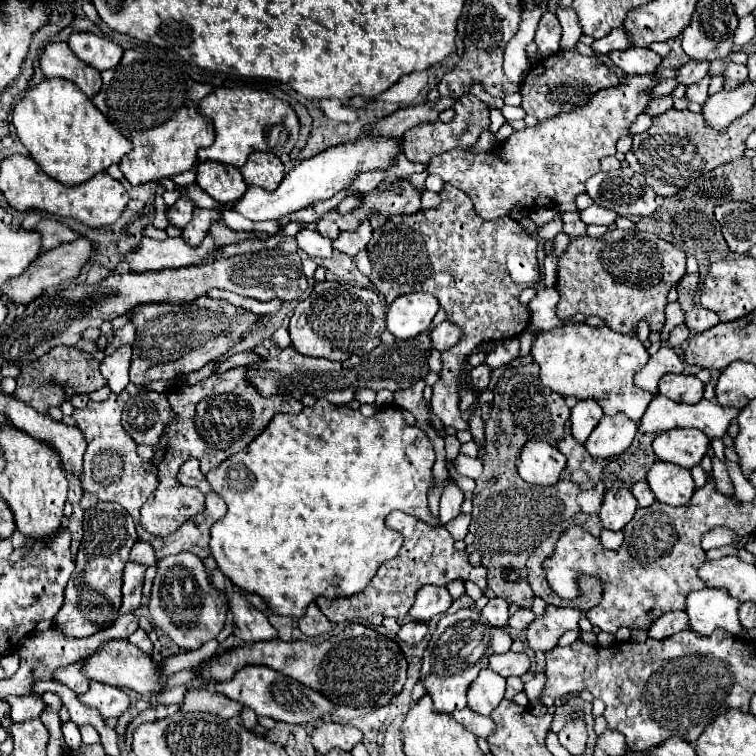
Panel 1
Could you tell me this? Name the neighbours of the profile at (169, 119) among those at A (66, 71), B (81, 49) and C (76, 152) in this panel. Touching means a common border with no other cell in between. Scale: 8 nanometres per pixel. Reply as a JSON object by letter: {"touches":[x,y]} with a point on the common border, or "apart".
{"A":{"touches":[101,84]},"B":{"touches":[114,66]},"C":{"touches":[113,128]}}

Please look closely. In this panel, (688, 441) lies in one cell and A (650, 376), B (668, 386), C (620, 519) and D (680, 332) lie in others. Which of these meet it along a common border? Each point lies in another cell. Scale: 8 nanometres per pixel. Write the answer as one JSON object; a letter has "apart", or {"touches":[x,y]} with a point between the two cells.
{"A":"apart","B":"apart","C":"apart","D":"apart"}

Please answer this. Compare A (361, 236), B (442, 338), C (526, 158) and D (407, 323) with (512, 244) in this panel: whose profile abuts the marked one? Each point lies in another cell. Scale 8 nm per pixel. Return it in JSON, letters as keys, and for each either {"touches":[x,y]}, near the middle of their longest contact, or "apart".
{"A":{"touches":[366,244]},"B":{"touches":[462,334]},"C":{"touches":[473,205]},"D":{"touches":[417,291]}}

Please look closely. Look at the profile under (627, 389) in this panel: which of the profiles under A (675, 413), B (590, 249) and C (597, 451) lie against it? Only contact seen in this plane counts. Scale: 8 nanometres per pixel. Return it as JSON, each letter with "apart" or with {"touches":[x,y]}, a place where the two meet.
{"A":{"touches":[645,409]},"B":{"touches":[619,331]},"C":{"touches":[624,413]}}

